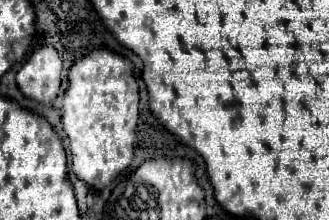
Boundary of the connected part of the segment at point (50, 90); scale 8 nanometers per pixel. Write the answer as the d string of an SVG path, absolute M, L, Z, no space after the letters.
M38 46L16 74L16 84L26 98L52 104L60 92L62 58L52 46Z

